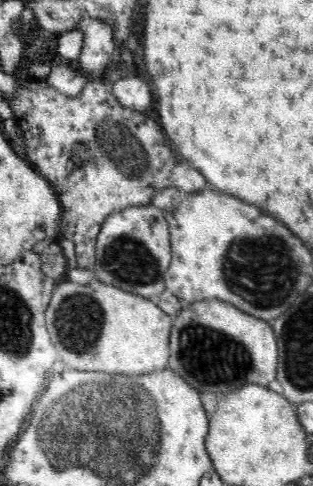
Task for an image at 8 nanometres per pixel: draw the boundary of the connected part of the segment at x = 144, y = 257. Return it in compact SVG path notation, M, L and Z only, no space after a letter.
M150 203L111 213L96 243L94 279L128 293L154 299L166 290L165 272L170 265L170 233L165 211Z

